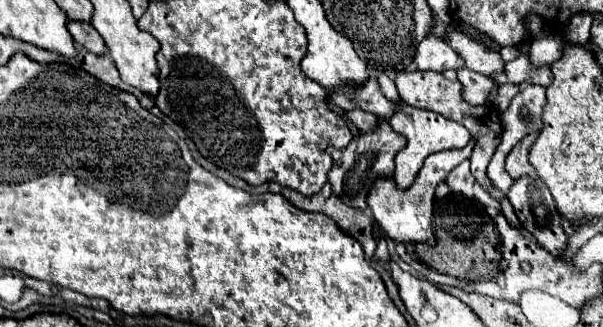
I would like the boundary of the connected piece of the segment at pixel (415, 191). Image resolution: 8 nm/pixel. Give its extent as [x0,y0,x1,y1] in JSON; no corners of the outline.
[369,139,475,243]

